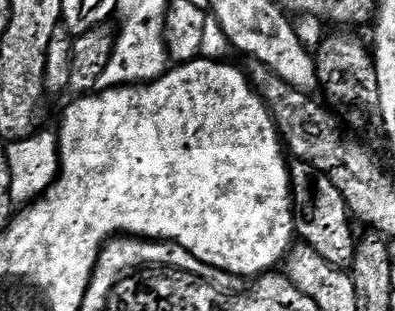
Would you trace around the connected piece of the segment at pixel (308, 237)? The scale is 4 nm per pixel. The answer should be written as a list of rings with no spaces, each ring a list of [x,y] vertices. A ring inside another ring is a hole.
[[[294,161],[288,168],[297,238],[312,249],[316,249],[316,253],[320,253],[320,257],[324,257],[324,261],[328,261],[333,267],[345,268],[353,264],[356,234],[354,235],[353,229],[350,228],[352,216],[346,210],[346,202],[340,189],[336,189],[336,185],[332,185],[332,181],[324,177],[324,173],[312,169],[312,165]]]

